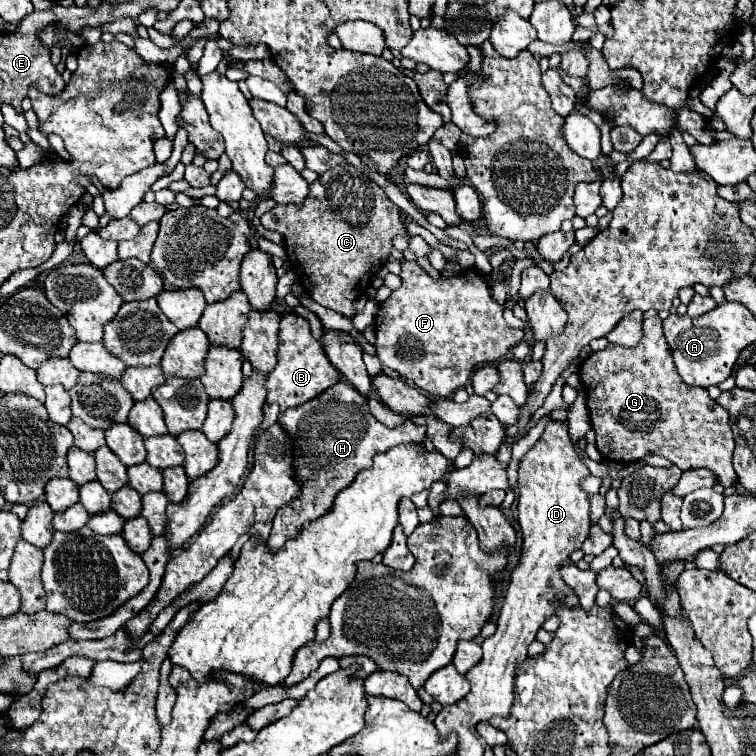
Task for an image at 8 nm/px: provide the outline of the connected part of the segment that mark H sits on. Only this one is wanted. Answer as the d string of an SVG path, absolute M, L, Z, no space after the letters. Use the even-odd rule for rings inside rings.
M337 382L297 408L289 408L279 416L279 424L293 444L293 472L295 480L301 484L301 492L295 502L283 506L273 520L273 528L267 538L267 546L273 550L283 548L287 540L299 536L305 522L315 522L317 518L325 516L333 506L337 492L345 490L359 470L371 468L371 458L375 454L397 444L421 444L425 440L425 428L411 424L411 420L397 428L387 428L381 424L369 412L367 400L345 382ZM309 482L313 482L313 486L309 486Z

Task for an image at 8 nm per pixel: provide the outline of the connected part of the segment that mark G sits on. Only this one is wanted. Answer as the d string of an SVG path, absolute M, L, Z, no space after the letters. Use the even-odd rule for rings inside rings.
M653 316L643 320L643 338L635 348L625 348L619 344L609 344L601 352L593 352L579 368L581 384L587 392L587 408L593 430L597 434L597 450L605 460L611 462L635 462L645 454L659 454L669 462L677 464L681 470L707 468L717 476L717 482L725 488L737 486L737 474L733 470L733 434L729 428L729 414L715 400L709 398L707 390L699 386L689 386L677 374L671 360L671 350L663 340L661 318Z

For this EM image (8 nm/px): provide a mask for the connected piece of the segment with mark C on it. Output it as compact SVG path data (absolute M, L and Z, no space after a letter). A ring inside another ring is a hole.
M347 166L347 170L337 168L333 172L325 172L311 186L307 200L301 206L283 206L277 204L271 212L261 216L261 224L267 230L277 230L285 236L285 250L291 262L291 270L297 276L297 282L303 290L321 306L331 308L343 316L355 314L355 300L365 294L373 276L383 268L391 254L391 242L397 236L409 236L405 222L401 222L401 210L387 198L381 186L367 178L365 172L355 166Z

